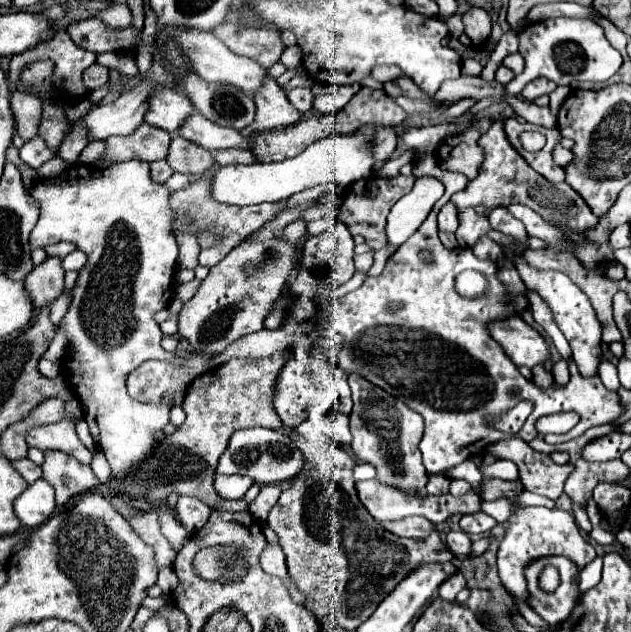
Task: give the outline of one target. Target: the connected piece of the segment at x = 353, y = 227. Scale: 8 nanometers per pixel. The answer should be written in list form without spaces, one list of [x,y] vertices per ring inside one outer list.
[[[396,176],[392,178],[392,188],[386,188],[386,190],[370,190],[368,188],[368,180],[358,180],[354,184],[350,184],[346,188],[346,194],[344,194],[344,224],[346,228],[350,230],[352,236],[356,234],[362,234],[366,238],[366,244],[374,250],[380,250],[386,246],[386,216],[390,212],[390,208],[404,196],[412,190],[414,186],[414,178],[410,176]]]

